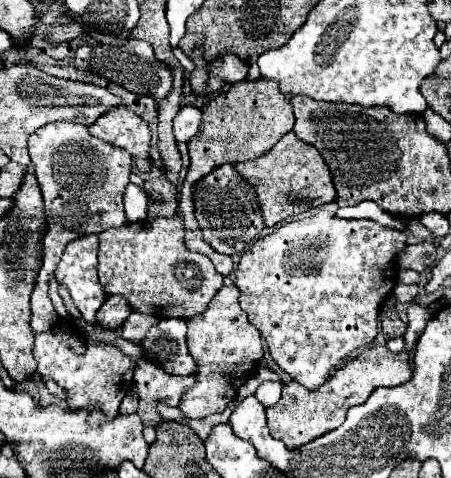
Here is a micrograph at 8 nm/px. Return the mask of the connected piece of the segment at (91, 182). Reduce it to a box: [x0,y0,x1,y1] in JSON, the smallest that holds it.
[29,121,131,333]

